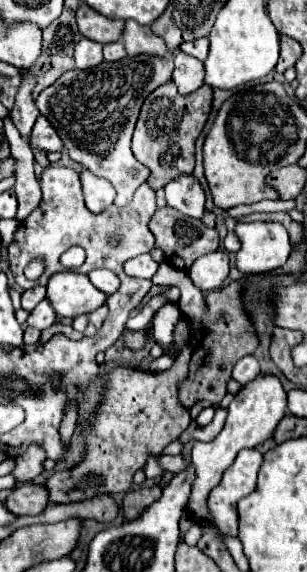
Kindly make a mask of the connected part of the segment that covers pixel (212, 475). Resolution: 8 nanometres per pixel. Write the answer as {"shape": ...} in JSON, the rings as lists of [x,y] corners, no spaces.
{"shape":[[[259,374],[249,386],[243,386],[235,394],[233,402],[229,404],[225,428],[219,432],[219,436],[215,440],[211,440],[209,444],[197,444],[195,442],[191,462],[195,464],[197,478],[195,478],[195,484],[193,484],[193,490],[191,490],[187,512],[195,518],[197,524],[211,524],[209,512],[205,508],[205,500],[207,500],[211,488],[215,488],[219,484],[223,472],[233,464],[235,456],[243,448],[255,448],[255,446],[263,444],[273,434],[273,430],[277,428],[277,424],[281,422],[285,412],[287,412],[287,394],[285,394],[279,378],[273,376],[273,374]]]}

